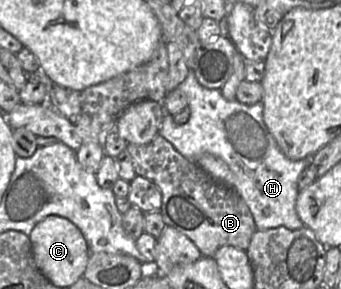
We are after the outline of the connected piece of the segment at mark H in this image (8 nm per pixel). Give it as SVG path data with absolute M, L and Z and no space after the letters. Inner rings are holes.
M189 68L186 78L177 88L181 89L187 95L188 107L190 109L189 119L184 124L177 124L173 120L173 115L165 113L162 106L162 122L158 134L168 140L188 160L195 161L203 153L210 153L224 160L233 173L232 187L247 204L258 230L263 231L280 226L284 226L289 230L302 228L304 225L295 209L298 195L297 180L300 174L311 163L311 157L291 160L282 153L263 121L262 101L254 105L246 105L237 100L226 100L220 89L203 87L196 79L194 70Z

